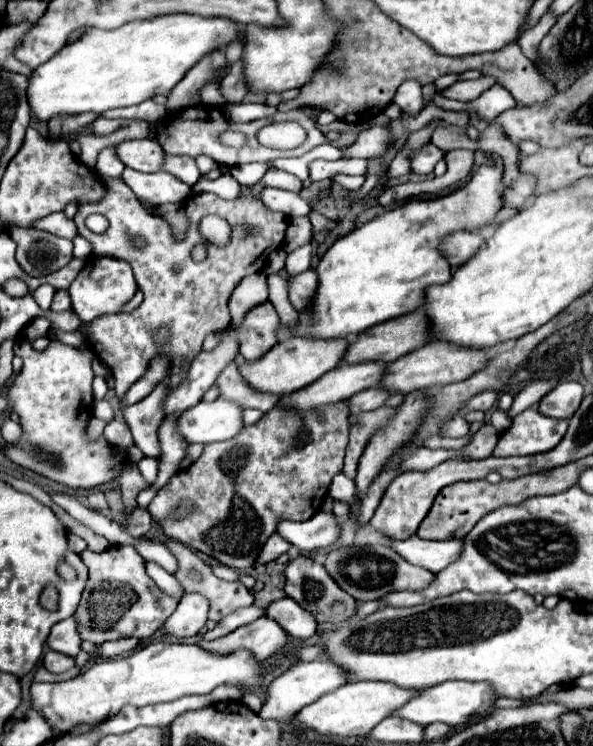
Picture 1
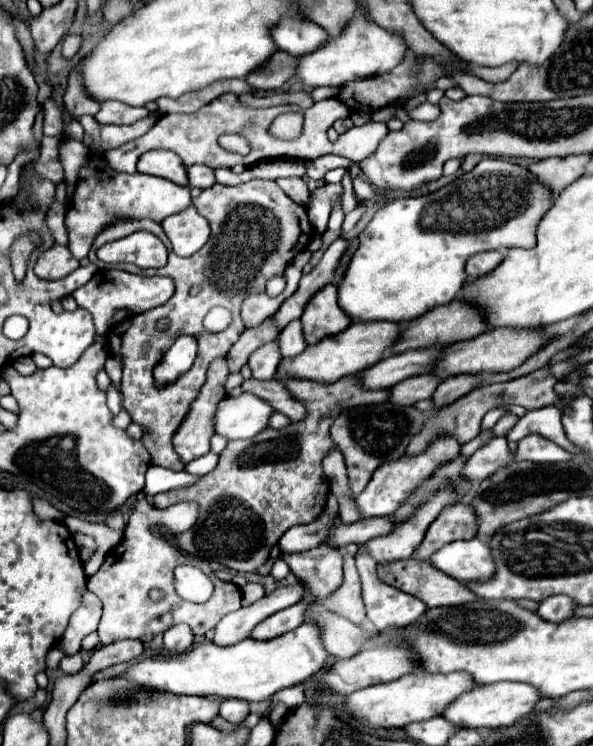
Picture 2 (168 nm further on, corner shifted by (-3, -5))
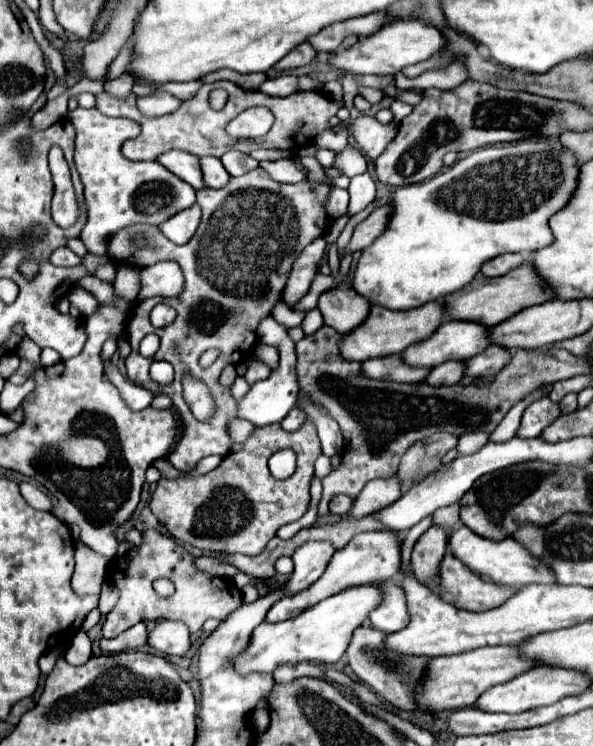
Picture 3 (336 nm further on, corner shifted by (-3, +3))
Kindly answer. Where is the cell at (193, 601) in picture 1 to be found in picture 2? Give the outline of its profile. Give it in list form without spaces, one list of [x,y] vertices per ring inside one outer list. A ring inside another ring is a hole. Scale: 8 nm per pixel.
[[[177,624],[163,634],[163,648],[167,652],[181,654],[181,652],[189,650],[191,644],[193,644],[193,632],[185,624]]]

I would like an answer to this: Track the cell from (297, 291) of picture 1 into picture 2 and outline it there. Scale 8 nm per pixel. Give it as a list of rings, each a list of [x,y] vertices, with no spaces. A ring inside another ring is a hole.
[[[325,286],[321,294],[311,298],[305,314],[301,316],[301,324],[307,346],[313,346],[327,336],[339,334],[351,324],[349,314],[345,314],[337,302],[337,286]]]

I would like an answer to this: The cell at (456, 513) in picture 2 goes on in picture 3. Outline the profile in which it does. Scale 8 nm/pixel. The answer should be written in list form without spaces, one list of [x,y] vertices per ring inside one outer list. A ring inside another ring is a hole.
[[[429,526],[425,534],[415,542],[411,554],[411,568],[419,582],[433,582],[439,570],[439,562],[447,550],[447,530],[443,526]]]

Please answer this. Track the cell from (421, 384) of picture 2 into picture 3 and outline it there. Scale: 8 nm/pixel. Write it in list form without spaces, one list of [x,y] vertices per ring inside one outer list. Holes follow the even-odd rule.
[[[445,362],[441,366],[431,368],[423,382],[429,386],[453,386],[463,378],[463,368],[463,362]]]

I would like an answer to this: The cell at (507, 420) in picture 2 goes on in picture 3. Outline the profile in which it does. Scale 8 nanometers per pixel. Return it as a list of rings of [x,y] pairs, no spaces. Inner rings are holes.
[[[473,432],[473,434],[463,434],[459,438],[459,444],[457,444],[457,450],[459,450],[459,456],[463,454],[471,454],[475,452],[477,448],[481,448],[485,442],[489,440],[489,434],[485,432]]]

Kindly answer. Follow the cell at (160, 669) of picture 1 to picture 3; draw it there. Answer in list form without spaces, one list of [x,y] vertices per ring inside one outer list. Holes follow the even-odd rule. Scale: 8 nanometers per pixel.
[[[365,584],[357,588],[347,588],[339,594],[333,594],[319,602],[317,606],[301,612],[297,618],[269,624],[259,624],[249,640],[249,646],[233,658],[233,670],[237,674],[273,674],[275,668],[283,664],[299,664],[299,662],[315,662],[315,664],[335,664],[349,646],[351,632],[365,622],[369,612],[377,608],[381,602],[381,594],[375,586]]]

